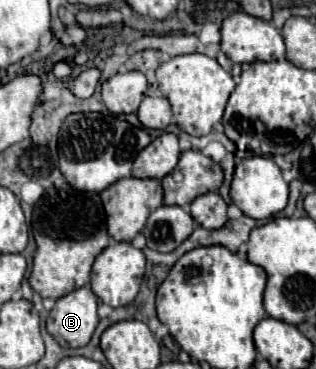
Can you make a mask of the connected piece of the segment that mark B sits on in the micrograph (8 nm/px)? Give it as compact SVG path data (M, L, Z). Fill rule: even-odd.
M89 286L61 296L47 316L47 332L59 344L67 344L69 348L85 346L97 324L97 298Z

